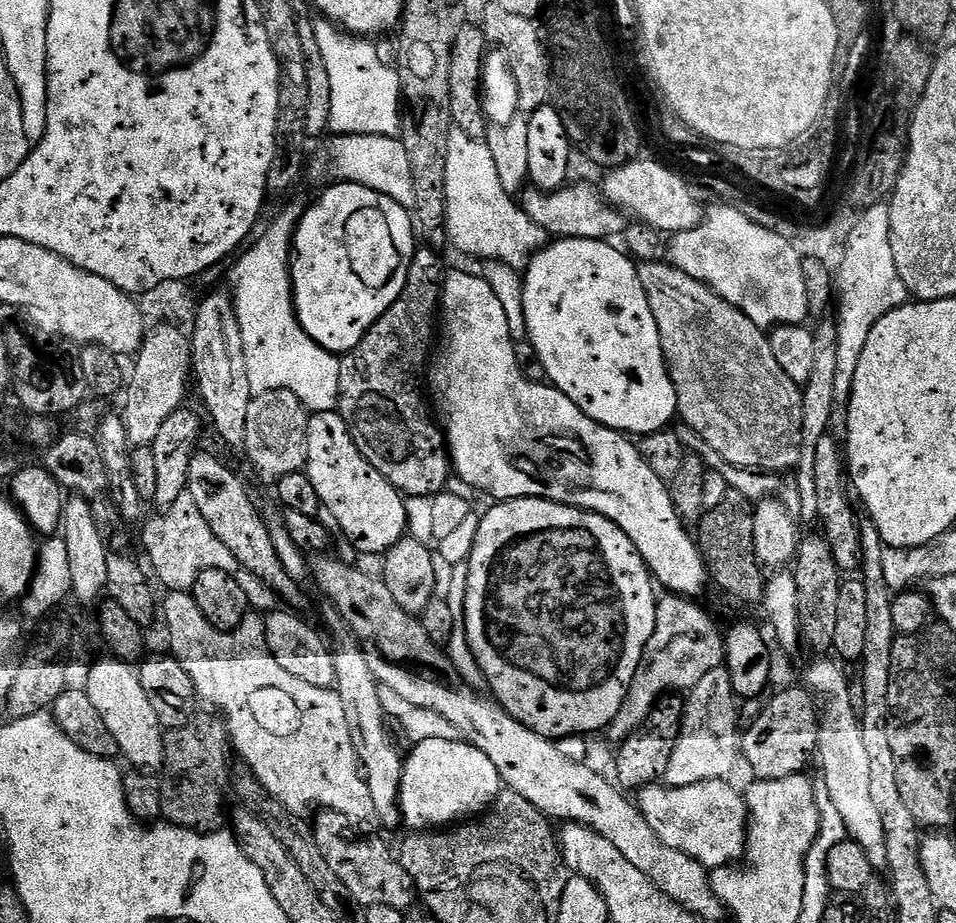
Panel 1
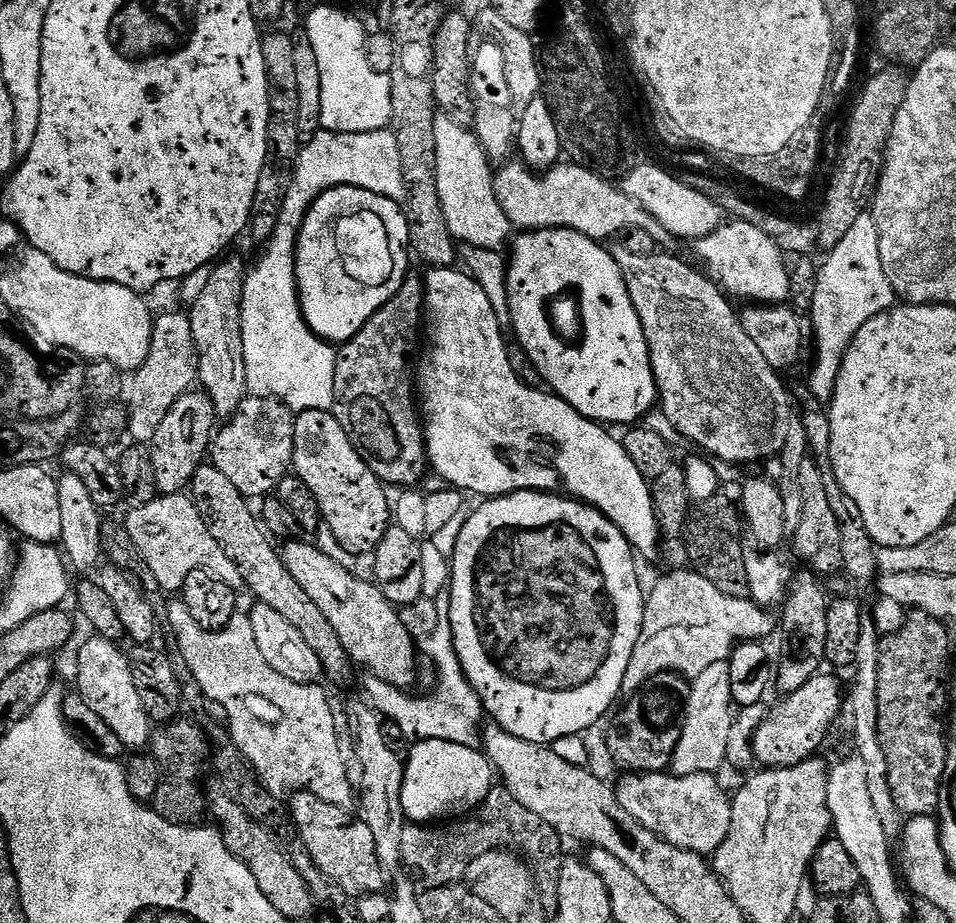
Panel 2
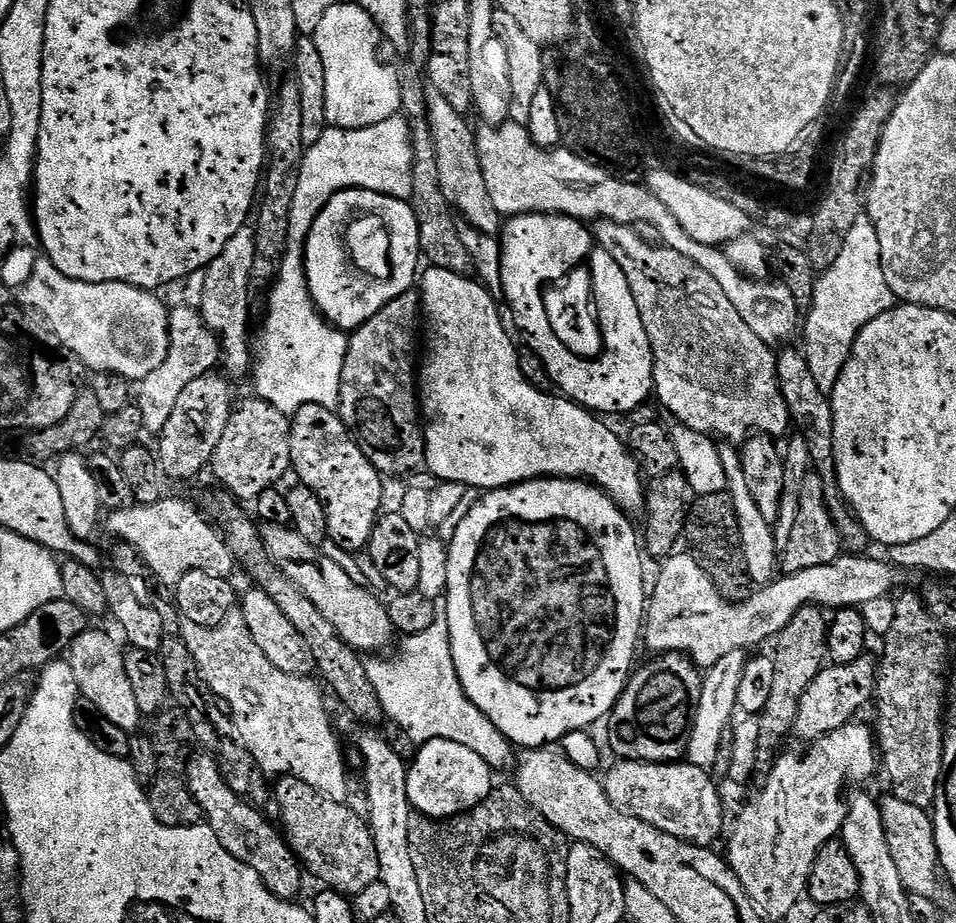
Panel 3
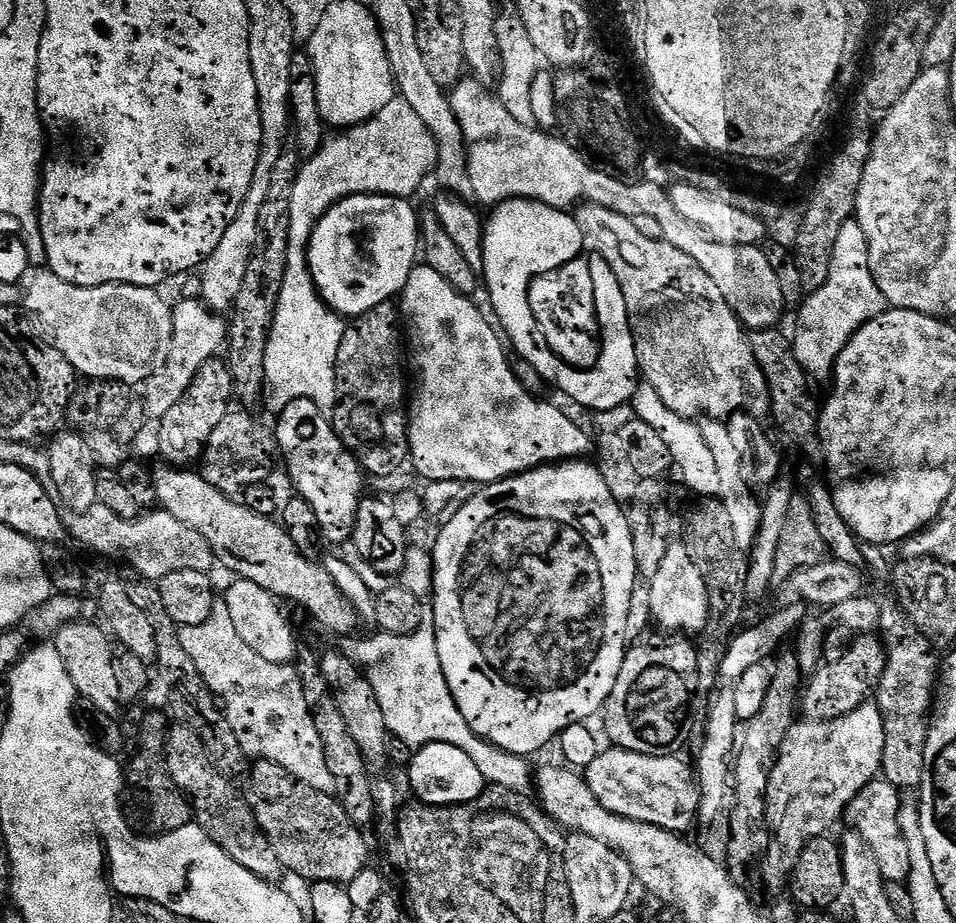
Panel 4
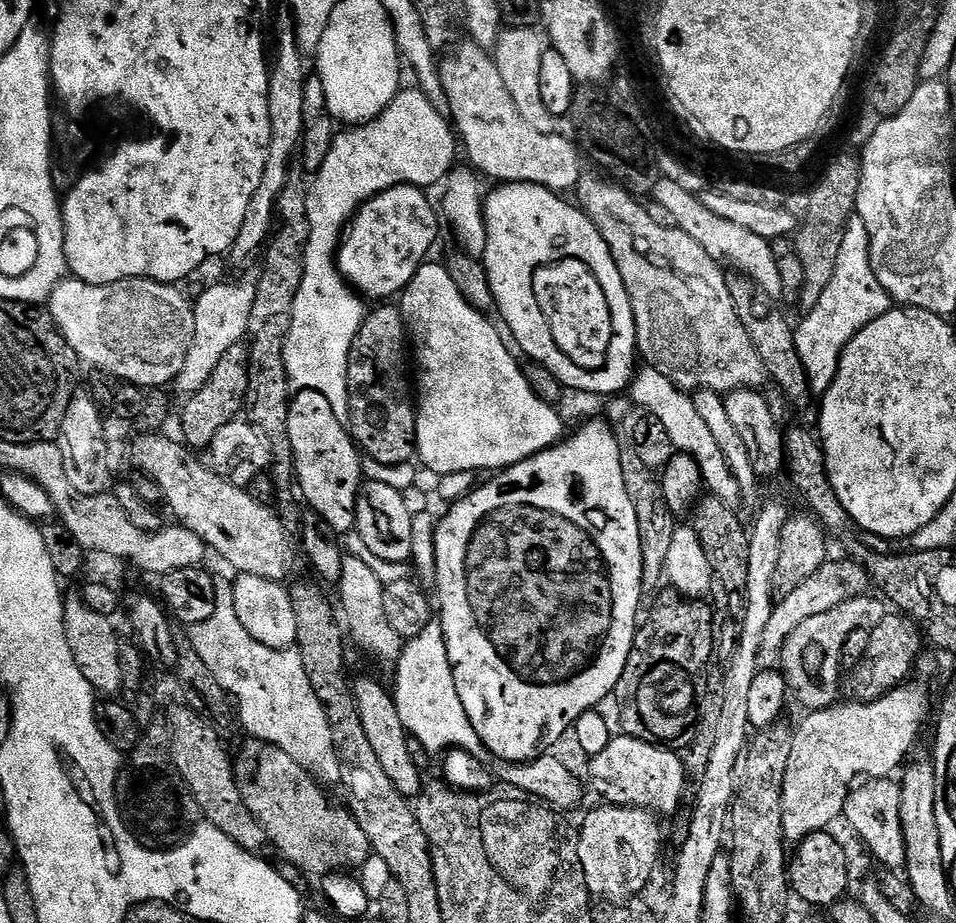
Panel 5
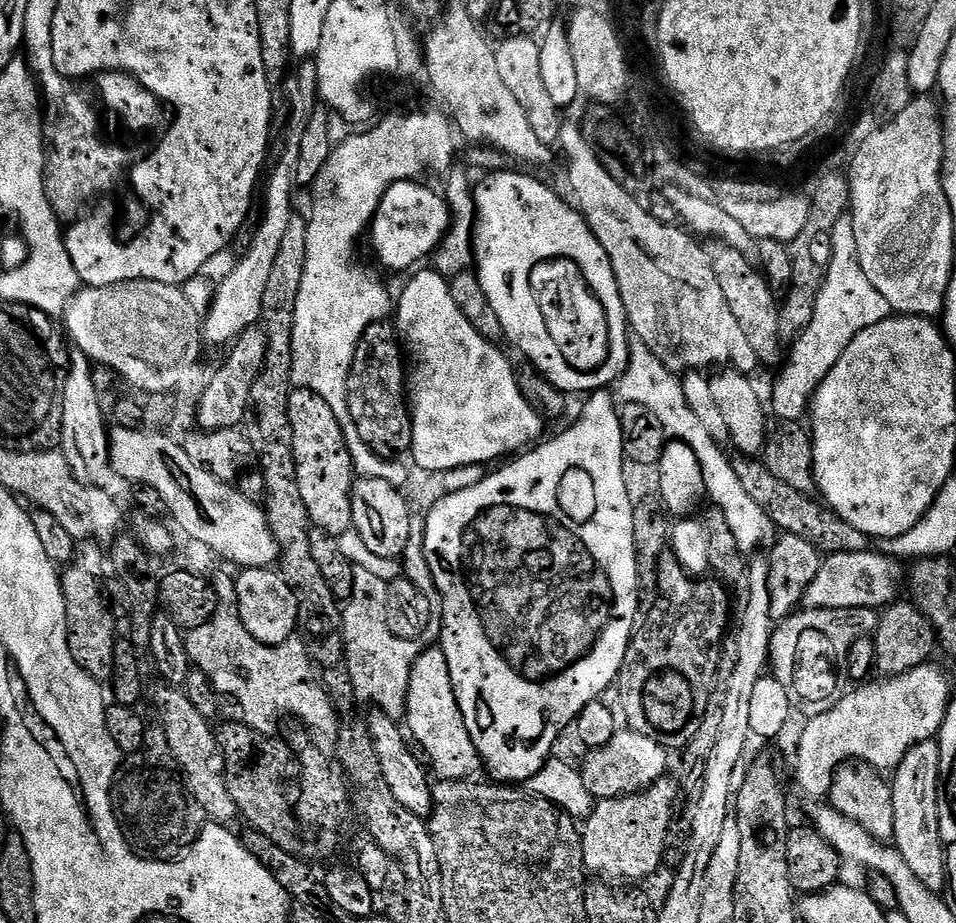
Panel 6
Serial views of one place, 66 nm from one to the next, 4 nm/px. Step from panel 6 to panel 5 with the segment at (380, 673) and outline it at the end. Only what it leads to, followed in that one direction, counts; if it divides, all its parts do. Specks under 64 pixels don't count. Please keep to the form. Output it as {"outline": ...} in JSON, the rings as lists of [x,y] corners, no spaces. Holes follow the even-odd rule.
{"outline":[[[358,534],[351,535],[347,538],[344,546],[350,556],[352,554],[359,560],[344,559],[338,583],[340,604],[344,607],[342,616],[346,621],[347,631],[348,628],[352,631],[352,640],[362,651],[369,652],[370,655],[377,656],[380,660],[395,661],[400,655],[402,638],[386,619],[384,593],[386,588],[398,586],[402,581],[411,579],[411,565],[409,563],[387,563],[380,560],[370,554],[369,548],[362,542]],[[346,619],[348,619],[348,624]]]}

